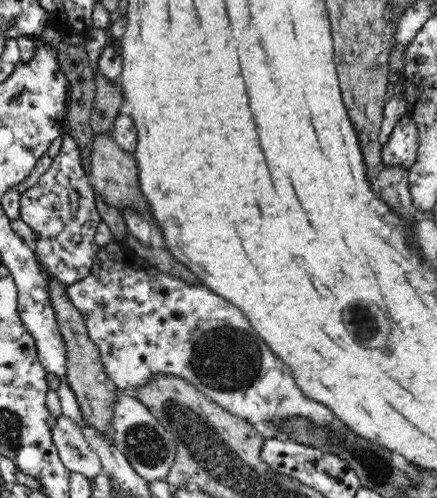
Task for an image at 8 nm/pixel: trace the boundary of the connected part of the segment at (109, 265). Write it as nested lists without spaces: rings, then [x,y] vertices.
[[[113,237],[104,247],[99,248],[97,261],[92,267],[90,274],[77,283],[69,284],[66,293],[68,293],[69,301],[73,302],[73,305],[82,313],[89,338],[97,346],[104,370],[118,390],[140,390],[148,386],[149,383],[152,383],[157,377],[178,377],[182,378],[183,381],[190,382],[196,390],[210,397],[210,400],[214,401],[216,405],[222,406],[222,409],[226,410],[227,413],[232,414],[240,421],[247,422],[248,425],[254,427],[255,432],[260,433],[264,438],[275,438],[276,434],[278,434],[277,430],[280,430],[282,420],[292,418],[292,416],[306,418],[321,428],[329,428],[332,433],[338,430],[339,426],[335,424],[338,420],[334,412],[329,410],[326,406],[320,405],[319,402],[310,400],[310,398],[302,393],[302,390],[293,379],[291,370],[288,369],[278,356],[271,353],[271,349],[266,345],[266,342],[258,336],[258,333],[255,332],[254,327],[252,327],[242,310],[234,306],[230,301],[224,299],[224,297],[214,294],[211,289],[205,285],[189,284],[175,276],[163,273],[148,263],[146,259],[132,252],[124,242],[120,242]]]

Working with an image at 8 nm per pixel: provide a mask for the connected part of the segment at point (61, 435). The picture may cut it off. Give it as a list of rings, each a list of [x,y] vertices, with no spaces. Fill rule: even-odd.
[[[64,415],[55,418],[52,437],[59,457],[70,473],[83,475],[89,480],[104,472],[100,457],[96,455],[96,451],[92,449],[74,420]]]

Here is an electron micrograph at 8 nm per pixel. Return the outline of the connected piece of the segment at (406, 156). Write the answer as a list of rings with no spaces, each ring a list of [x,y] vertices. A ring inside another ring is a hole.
[[[409,114],[400,117],[394,125],[392,135],[381,150],[382,163],[404,167],[408,170],[417,159],[419,130]]]

